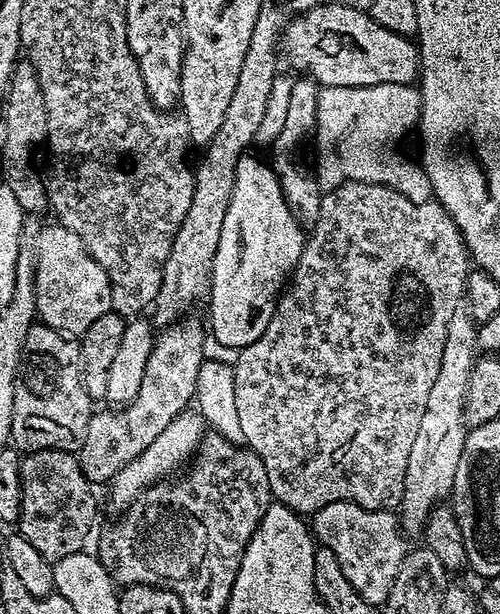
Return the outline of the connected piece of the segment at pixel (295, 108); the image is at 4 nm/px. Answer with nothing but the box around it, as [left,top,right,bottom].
[267,75,323,227]

